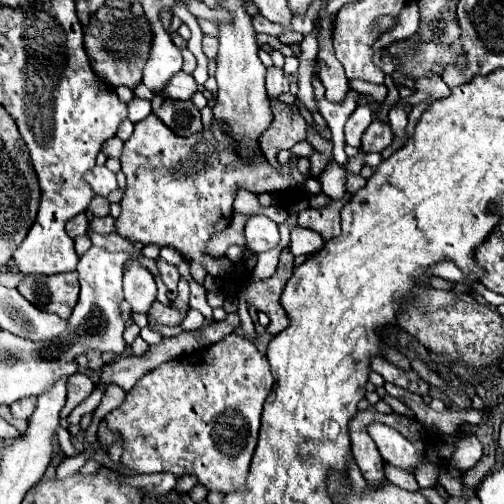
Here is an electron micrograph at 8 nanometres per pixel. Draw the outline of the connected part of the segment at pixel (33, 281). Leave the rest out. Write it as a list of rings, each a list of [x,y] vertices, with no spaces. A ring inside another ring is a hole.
[[[78,272],[56,276],[24,276],[18,290],[26,300],[36,304],[36,308],[68,320],[78,302]]]

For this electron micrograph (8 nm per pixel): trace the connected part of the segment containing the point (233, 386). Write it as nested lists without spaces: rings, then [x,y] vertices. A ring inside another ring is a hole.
[[[230,334],[224,340],[202,348],[192,356],[180,356],[160,364],[126,394],[126,400],[106,416],[108,428],[124,438],[122,464],[138,474],[172,472],[176,476],[194,474],[198,484],[208,490],[220,490],[224,494],[244,486],[250,458],[256,448],[256,436],[260,430],[262,404],[272,390],[274,378],[270,364],[256,346],[240,334]]]

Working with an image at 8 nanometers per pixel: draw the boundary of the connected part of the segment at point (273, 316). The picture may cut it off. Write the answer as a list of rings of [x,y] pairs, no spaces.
[[[286,248],[280,252],[278,268],[270,278],[266,278],[266,280],[254,278],[254,280],[248,280],[246,284],[242,284],[244,300],[250,306],[254,306],[258,312],[268,314],[268,318],[270,318],[268,332],[270,334],[278,334],[288,326],[288,316],[280,304],[280,296],[282,296],[282,290],[284,290],[288,278],[292,276],[292,270],[294,270],[294,256],[292,256],[290,248]]]

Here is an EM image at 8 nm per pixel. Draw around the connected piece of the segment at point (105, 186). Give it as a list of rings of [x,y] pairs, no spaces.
[[[96,166],[92,168],[92,172],[88,172],[86,176],[88,184],[92,186],[92,190],[100,196],[108,196],[112,190],[118,188],[118,182],[116,182],[116,174],[112,170],[108,170],[106,166]]]

